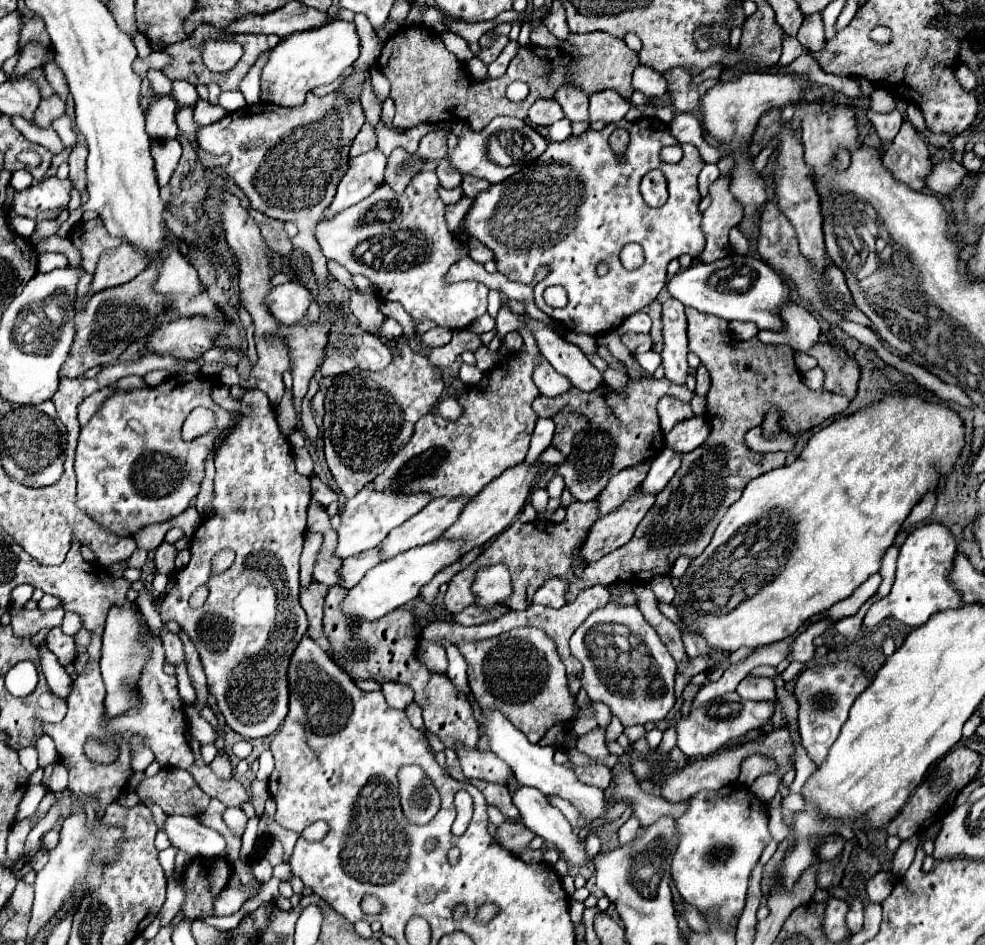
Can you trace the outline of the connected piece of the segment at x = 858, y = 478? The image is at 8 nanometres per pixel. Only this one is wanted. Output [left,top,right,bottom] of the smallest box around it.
[673,393,965,651]

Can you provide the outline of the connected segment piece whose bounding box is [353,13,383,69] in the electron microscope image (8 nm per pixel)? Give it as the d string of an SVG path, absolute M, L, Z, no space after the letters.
M357 13L353 23L355 23L355 27L359 31L359 37L361 37L361 57L357 59L359 63L355 67L363 69L363 65L367 65L367 63L373 65L377 61L383 43L377 39L377 35L375 35L375 31L373 31L373 27L371 27L371 23L369 23L369 19L365 15Z

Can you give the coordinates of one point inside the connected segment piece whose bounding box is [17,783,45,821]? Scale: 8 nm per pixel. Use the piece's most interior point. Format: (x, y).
(35, 793)

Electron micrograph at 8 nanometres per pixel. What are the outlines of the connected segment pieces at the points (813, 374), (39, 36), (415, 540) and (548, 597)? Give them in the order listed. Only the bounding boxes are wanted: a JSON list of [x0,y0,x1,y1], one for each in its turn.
[[802,366,824,390],[21,17,49,47],[379,499,469,559],[533,579,565,607]]

